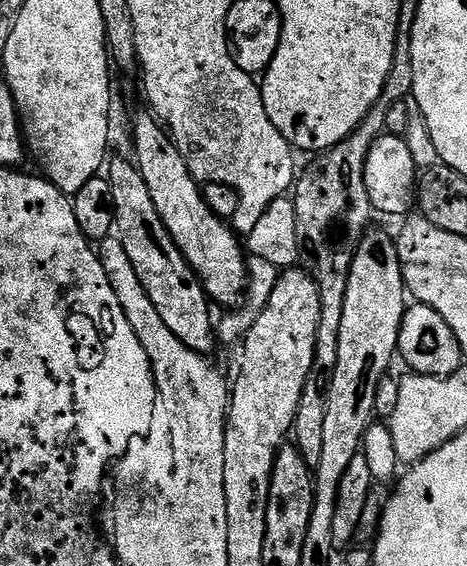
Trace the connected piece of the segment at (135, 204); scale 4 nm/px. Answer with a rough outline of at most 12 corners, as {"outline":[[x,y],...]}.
{"outline":[[111,156],[118,242],[184,347],[210,355],[216,317],[129,156]]}

